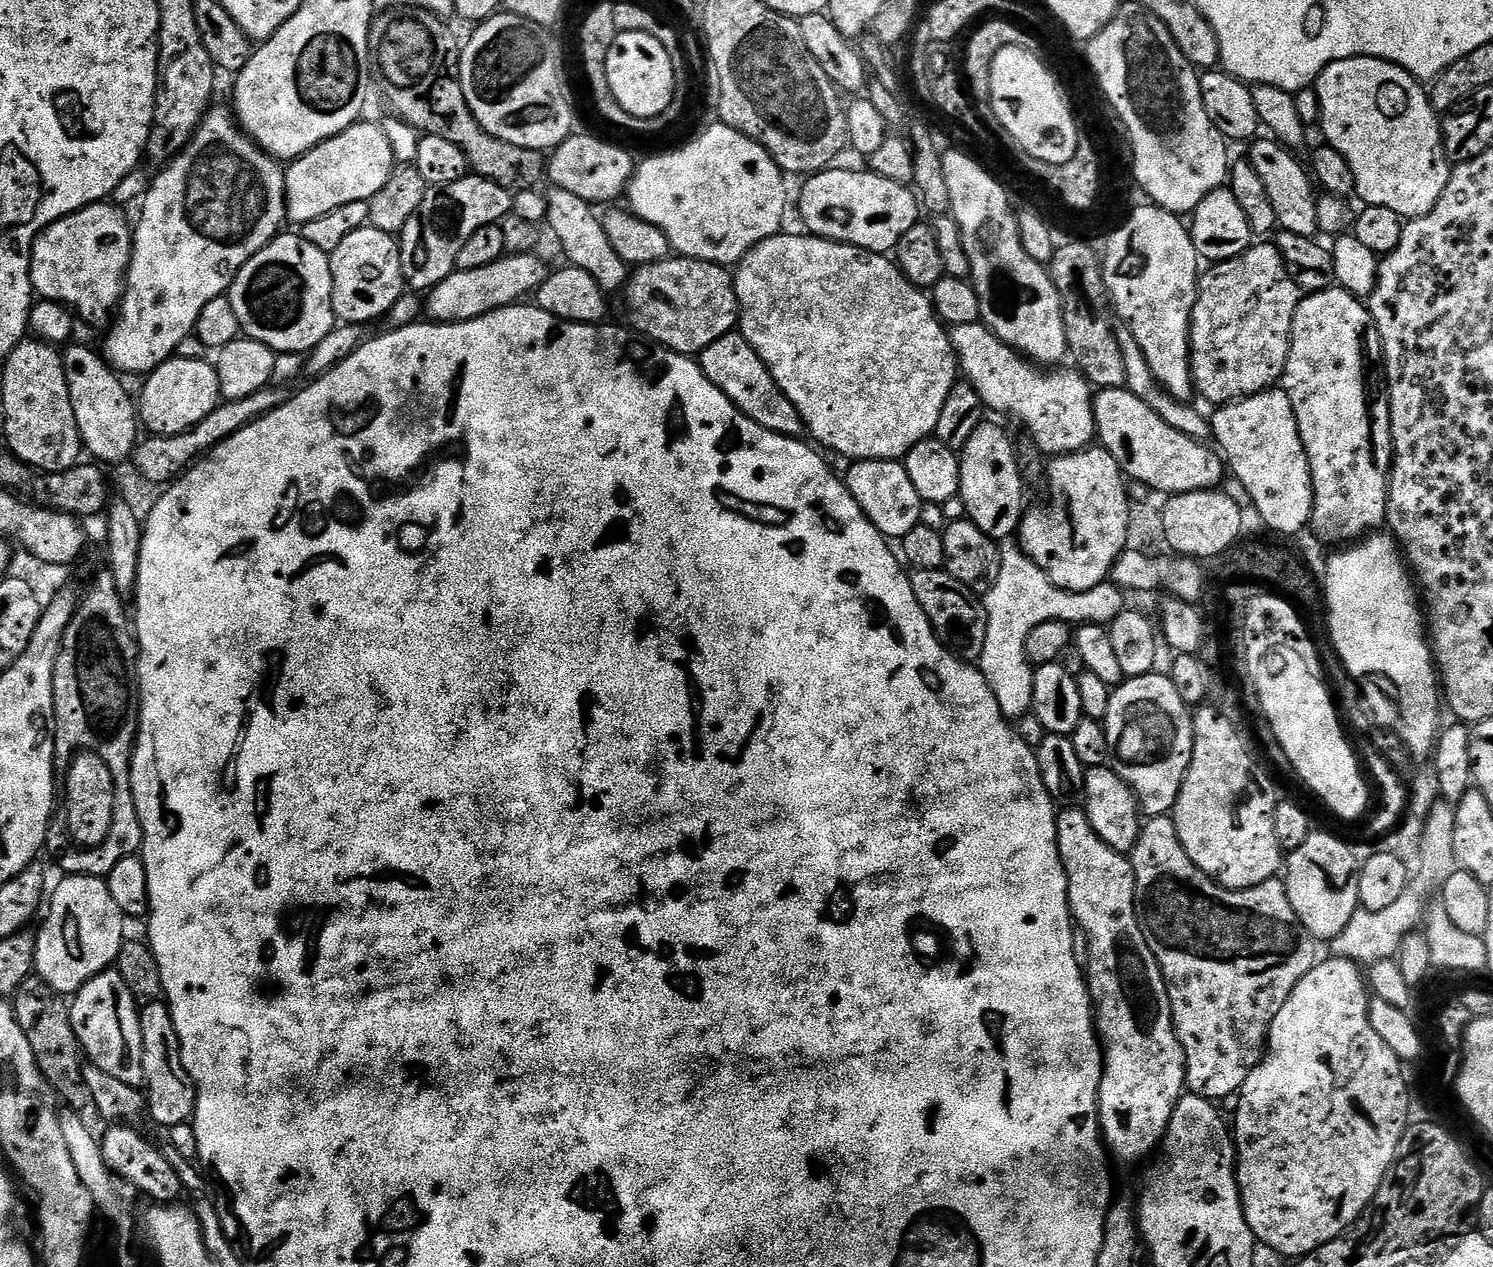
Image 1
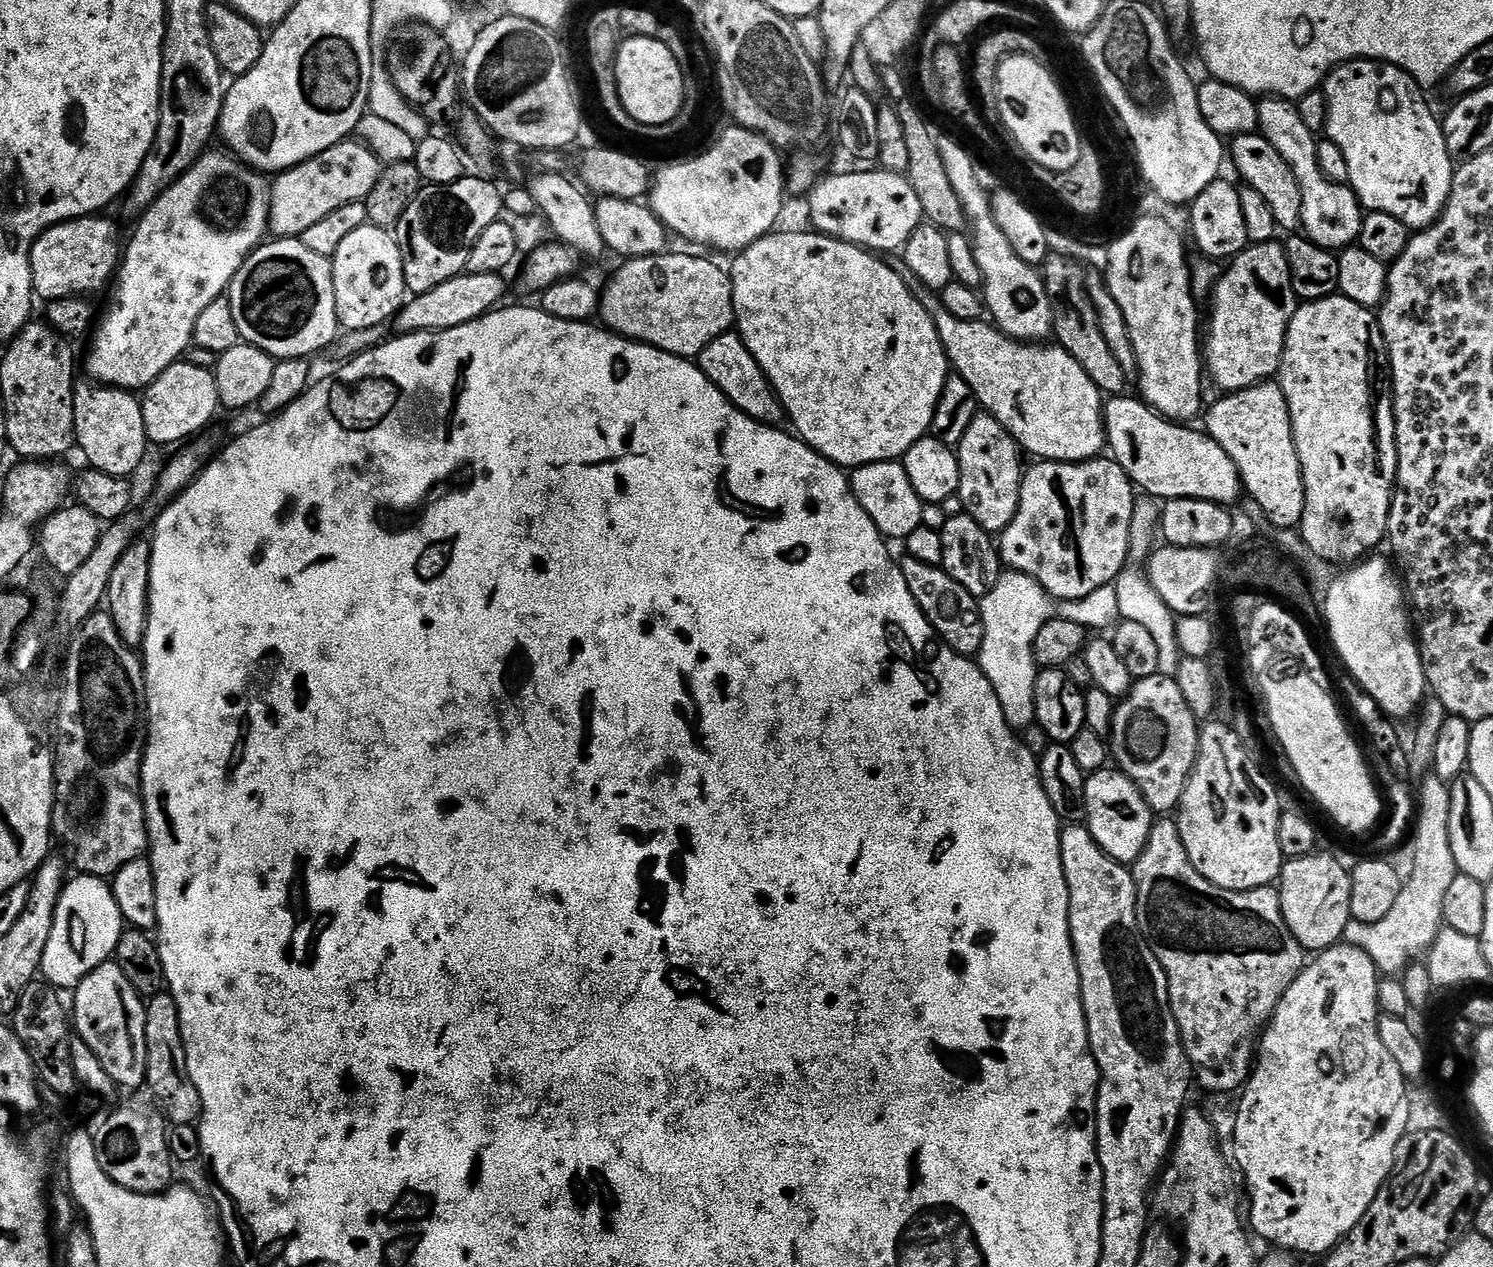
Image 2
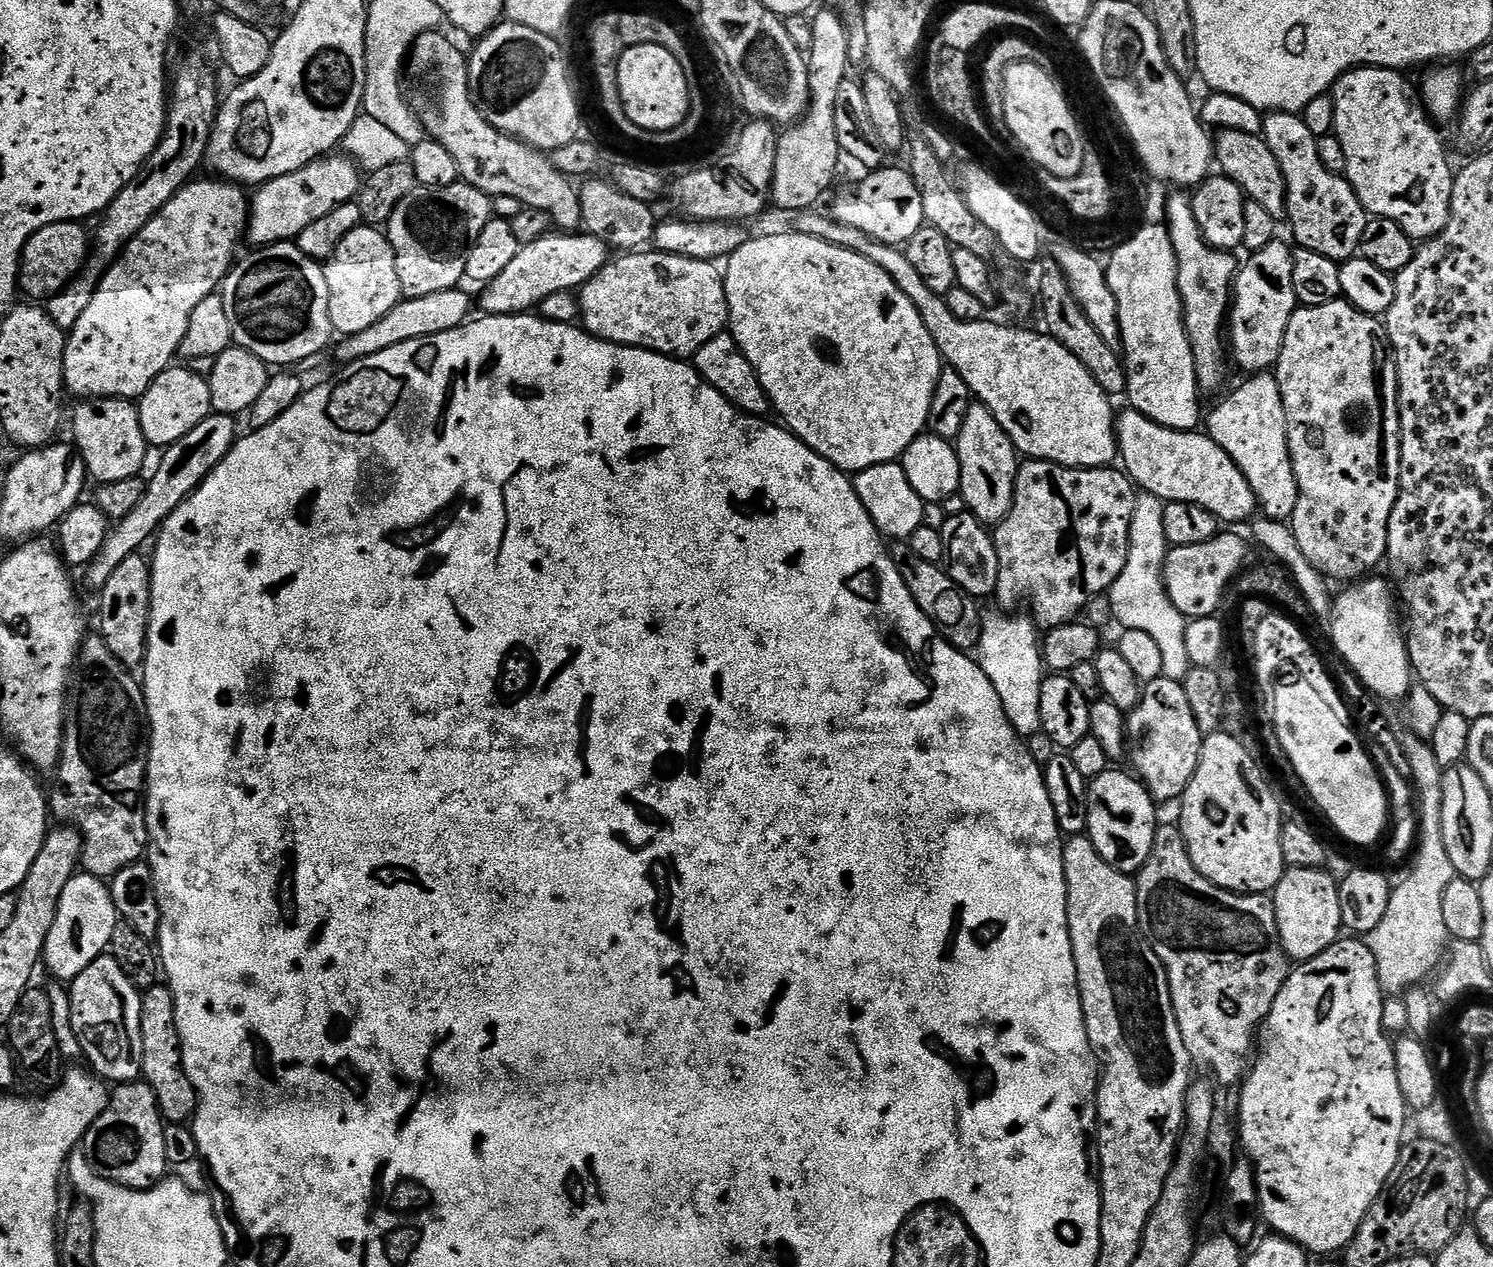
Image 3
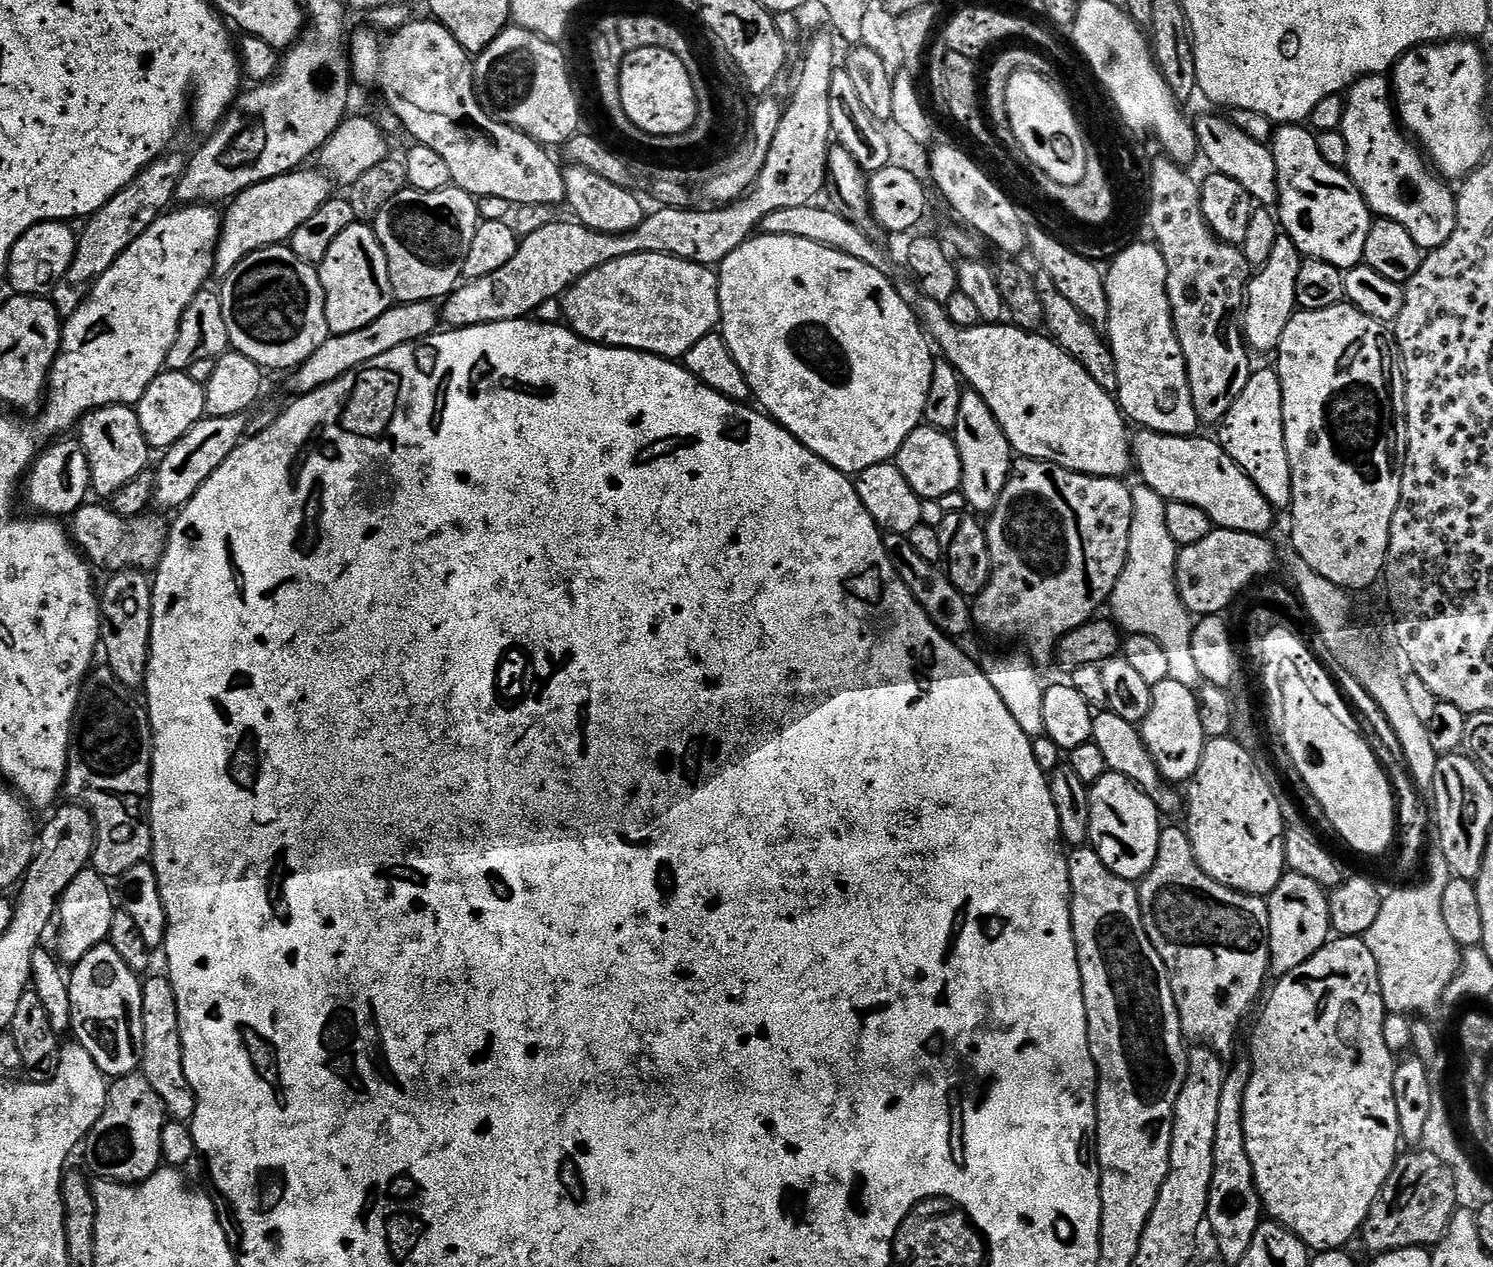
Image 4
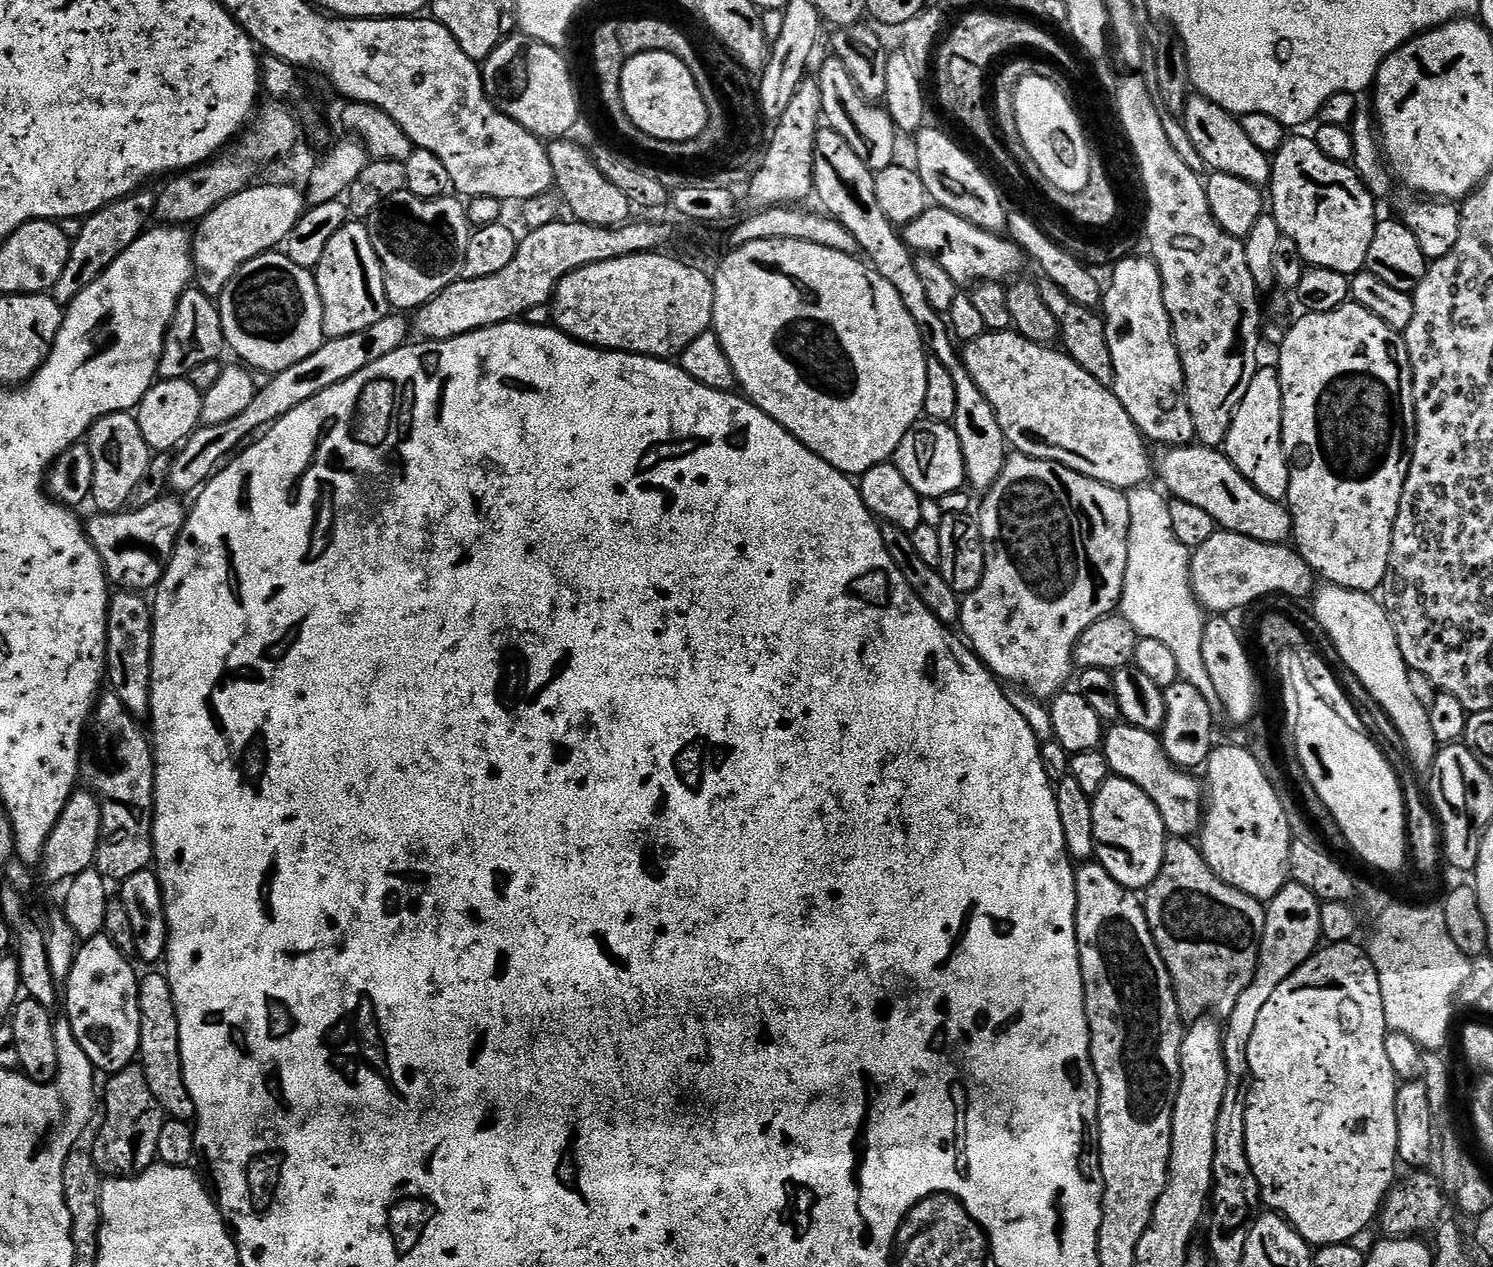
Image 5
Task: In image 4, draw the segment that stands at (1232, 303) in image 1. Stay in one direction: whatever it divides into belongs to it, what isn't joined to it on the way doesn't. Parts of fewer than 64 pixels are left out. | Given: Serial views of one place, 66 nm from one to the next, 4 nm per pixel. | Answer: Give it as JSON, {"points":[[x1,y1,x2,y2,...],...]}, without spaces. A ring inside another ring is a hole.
{"points":[[1287,234,1277,235,1276,245,1272,251,1270,269,1264,276,1253,275,1248,281,1246,293,1246,307,1242,327,1244,338,1249,349,1260,352,1275,353,1282,342,1282,334,1286,334,1286,326,1290,318,1298,310,1296,303,1296,283,1298,282,1298,270,1302,263,1300,251,1294,246,1294,242]]}

